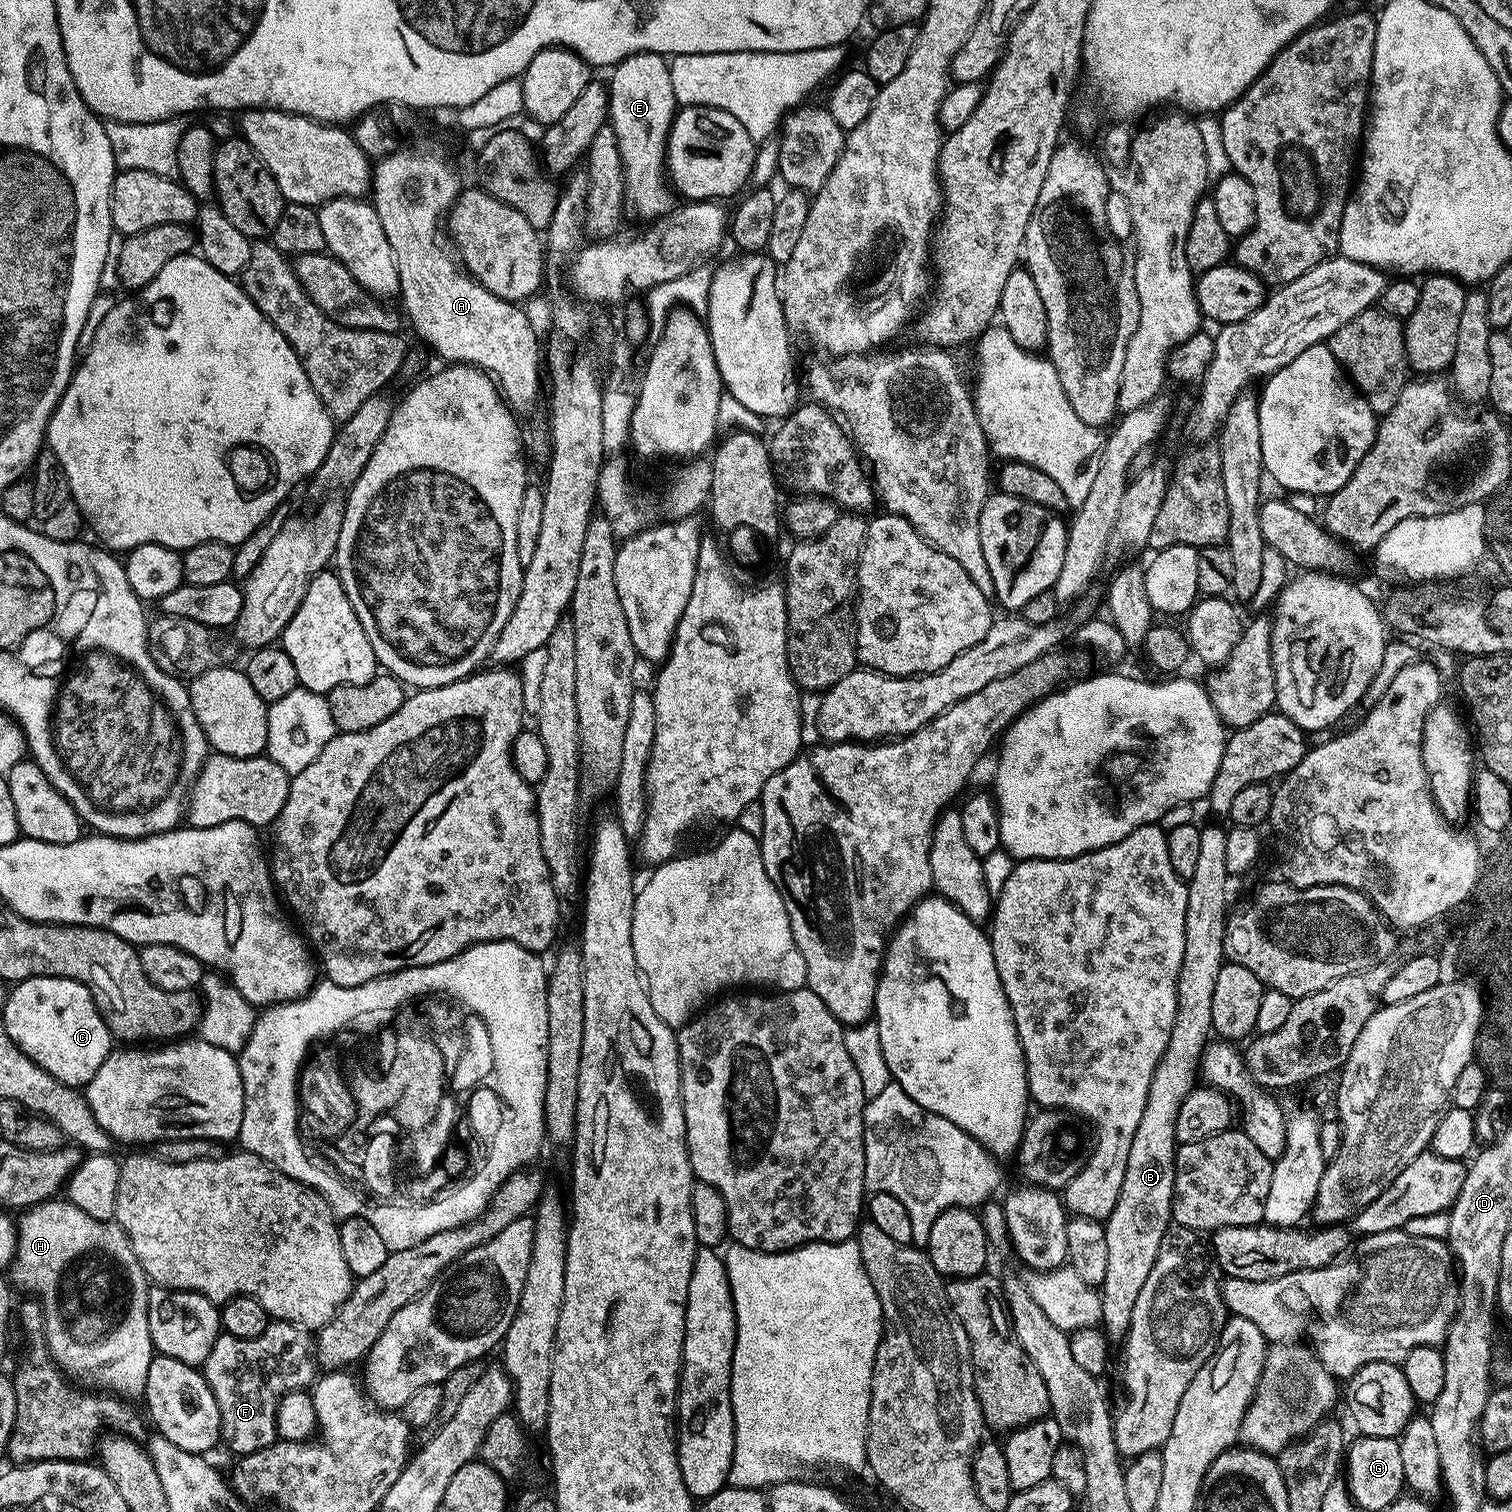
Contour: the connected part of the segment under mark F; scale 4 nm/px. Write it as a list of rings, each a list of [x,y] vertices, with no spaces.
[[[287,1320],[269,1322],[266,1330],[249,1340],[237,1336],[222,1334],[214,1342],[202,1371],[214,1398],[218,1402],[220,1415],[220,1435],[223,1443],[236,1452],[237,1457],[248,1456],[275,1444],[278,1437],[276,1432],[276,1411],[280,1400],[290,1392],[311,1389],[318,1379],[318,1365],[314,1351],[314,1340],[305,1329],[298,1324],[289,1324]]]

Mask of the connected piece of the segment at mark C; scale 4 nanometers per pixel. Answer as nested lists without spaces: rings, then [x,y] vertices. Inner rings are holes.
[[[35,976],[19,981],[13,988],[16,989],[9,994],[2,1016],[6,1034],[58,1082],[83,1089],[114,1048],[113,1034],[96,1006],[92,989],[57,976]]]

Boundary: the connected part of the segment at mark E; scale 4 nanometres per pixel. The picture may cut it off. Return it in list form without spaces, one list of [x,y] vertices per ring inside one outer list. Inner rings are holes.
[[[639,52],[627,56],[611,69],[612,81],[607,81],[608,118],[618,134],[618,150],[624,167],[626,204],[651,222],[668,215],[674,207],[673,189],[666,179],[668,135],[678,111],[674,85],[670,83],[669,61],[658,52]]]

